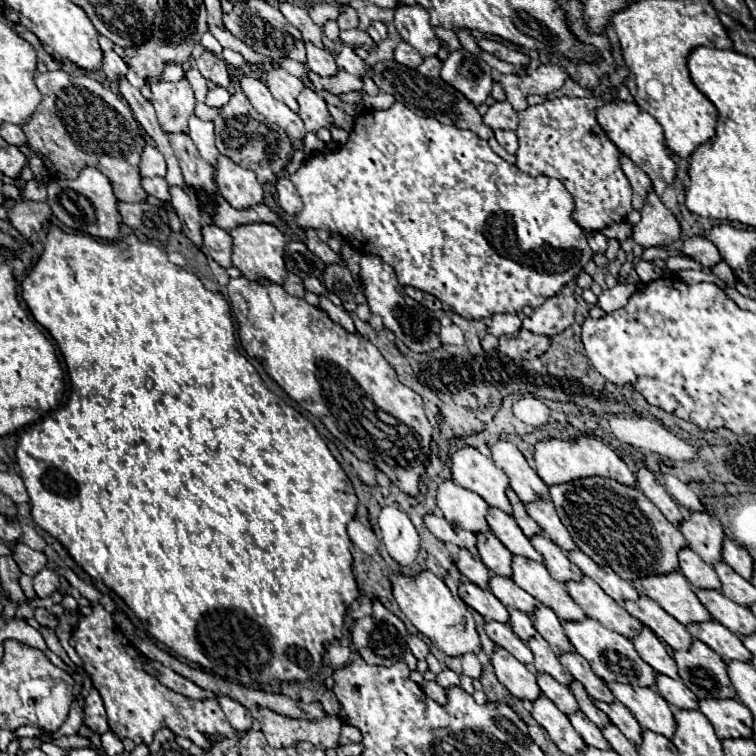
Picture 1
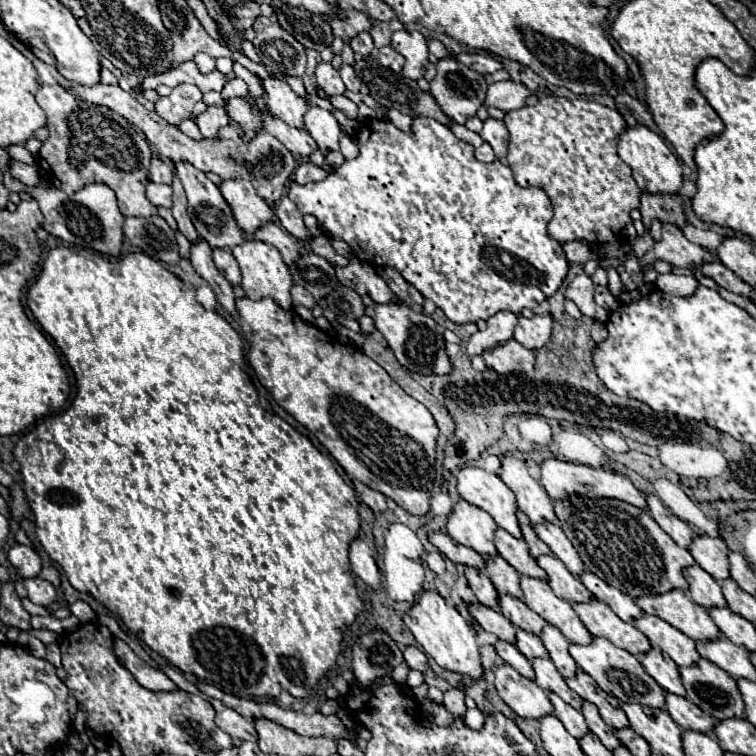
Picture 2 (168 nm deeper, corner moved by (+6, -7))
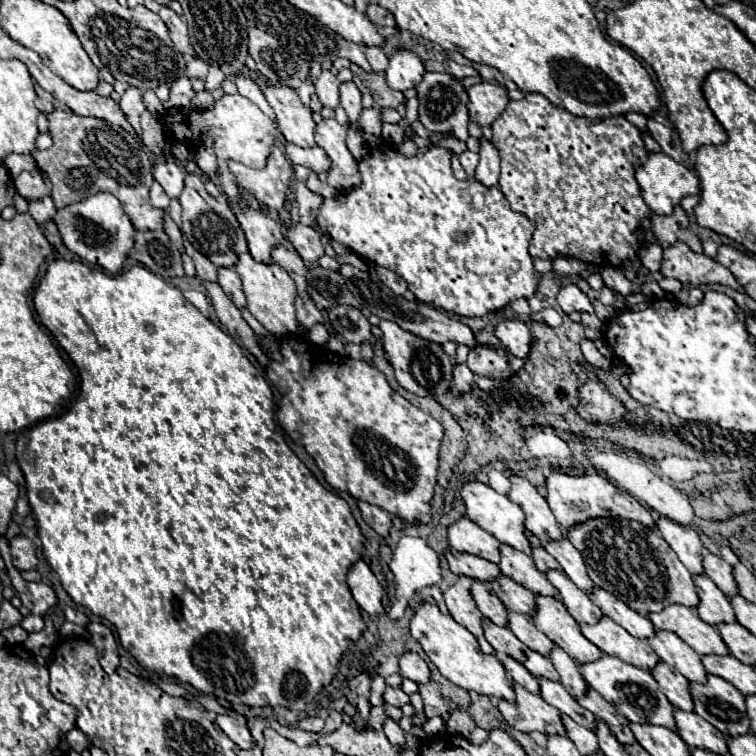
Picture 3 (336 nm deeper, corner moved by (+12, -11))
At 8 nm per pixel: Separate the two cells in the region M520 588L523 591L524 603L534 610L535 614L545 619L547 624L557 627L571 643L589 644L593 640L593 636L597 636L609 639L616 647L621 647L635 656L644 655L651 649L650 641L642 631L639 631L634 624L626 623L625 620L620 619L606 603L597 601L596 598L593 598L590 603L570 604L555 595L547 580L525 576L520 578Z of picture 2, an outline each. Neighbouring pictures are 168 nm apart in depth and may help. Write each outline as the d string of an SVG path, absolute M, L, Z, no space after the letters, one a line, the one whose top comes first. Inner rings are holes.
M521 576L520 588L524 603L547 624L557 627L568 641L575 644L591 643L593 636L574 612L572 604L556 596L547 580Z
M593 598L590 603L573 603L574 612L592 636L609 639L632 655L640 656L650 651L651 644L634 624L620 619L606 603Z

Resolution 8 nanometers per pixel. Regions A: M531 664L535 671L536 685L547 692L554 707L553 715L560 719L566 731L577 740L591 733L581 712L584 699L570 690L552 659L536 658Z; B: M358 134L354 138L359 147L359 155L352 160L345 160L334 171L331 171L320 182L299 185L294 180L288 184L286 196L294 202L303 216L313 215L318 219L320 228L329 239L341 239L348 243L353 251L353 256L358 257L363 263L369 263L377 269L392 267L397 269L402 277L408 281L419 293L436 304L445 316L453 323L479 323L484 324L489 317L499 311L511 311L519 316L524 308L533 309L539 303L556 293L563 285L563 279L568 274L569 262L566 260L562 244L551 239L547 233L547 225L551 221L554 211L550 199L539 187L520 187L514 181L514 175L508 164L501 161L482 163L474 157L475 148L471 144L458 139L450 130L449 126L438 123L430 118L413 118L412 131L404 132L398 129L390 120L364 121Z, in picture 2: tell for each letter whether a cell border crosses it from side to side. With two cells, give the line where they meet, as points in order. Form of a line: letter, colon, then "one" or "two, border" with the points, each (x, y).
A: two, border (547, 692), (553, 692), (580, 711)
B: one

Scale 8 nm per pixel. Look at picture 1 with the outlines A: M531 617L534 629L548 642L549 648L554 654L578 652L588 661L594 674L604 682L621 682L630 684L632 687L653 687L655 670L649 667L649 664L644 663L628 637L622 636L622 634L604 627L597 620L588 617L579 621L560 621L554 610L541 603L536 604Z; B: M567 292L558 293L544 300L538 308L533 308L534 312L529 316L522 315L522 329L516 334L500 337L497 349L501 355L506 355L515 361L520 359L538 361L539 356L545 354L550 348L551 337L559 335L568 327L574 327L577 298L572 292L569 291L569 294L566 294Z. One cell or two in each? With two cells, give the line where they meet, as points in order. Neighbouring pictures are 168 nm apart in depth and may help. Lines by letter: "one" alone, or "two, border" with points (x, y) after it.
A: two, border (561, 621), (560, 625), (563, 633), (575, 650)
B: two, border (522, 329), (524, 328), (550, 337)

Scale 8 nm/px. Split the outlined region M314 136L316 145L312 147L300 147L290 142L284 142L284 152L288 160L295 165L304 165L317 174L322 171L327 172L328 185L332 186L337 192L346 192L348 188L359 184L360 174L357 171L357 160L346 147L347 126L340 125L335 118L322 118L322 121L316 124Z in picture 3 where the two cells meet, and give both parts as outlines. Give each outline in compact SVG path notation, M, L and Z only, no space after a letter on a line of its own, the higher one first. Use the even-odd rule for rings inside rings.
M327 118L316 124L315 142L331 161L327 171L327 182L337 192L346 192L348 188L360 183L360 174L357 171L357 160L346 147L347 126L340 125L335 118Z
M284 142L283 147L286 157L293 164L304 165L304 167L315 171L317 174L322 171L329 171L331 161L326 155L326 151L321 149L320 146L300 147L290 142Z

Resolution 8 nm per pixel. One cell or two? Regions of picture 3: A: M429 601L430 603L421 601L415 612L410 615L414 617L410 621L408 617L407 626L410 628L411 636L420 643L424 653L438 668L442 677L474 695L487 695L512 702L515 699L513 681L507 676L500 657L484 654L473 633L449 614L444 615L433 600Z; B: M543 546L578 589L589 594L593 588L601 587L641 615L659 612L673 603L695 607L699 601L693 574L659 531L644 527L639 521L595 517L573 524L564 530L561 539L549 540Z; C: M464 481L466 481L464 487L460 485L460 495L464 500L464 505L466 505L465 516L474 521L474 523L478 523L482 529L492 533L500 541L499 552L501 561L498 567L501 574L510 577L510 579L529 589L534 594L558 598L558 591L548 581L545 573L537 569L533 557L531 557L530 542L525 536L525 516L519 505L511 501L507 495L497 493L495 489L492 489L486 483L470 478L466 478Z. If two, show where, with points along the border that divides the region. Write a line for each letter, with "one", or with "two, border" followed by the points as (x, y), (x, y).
A: one
B: two, border (564, 534), (581, 556), (587, 575), (595, 586)
C: two, border (501, 544), (510, 544), (530, 555)

